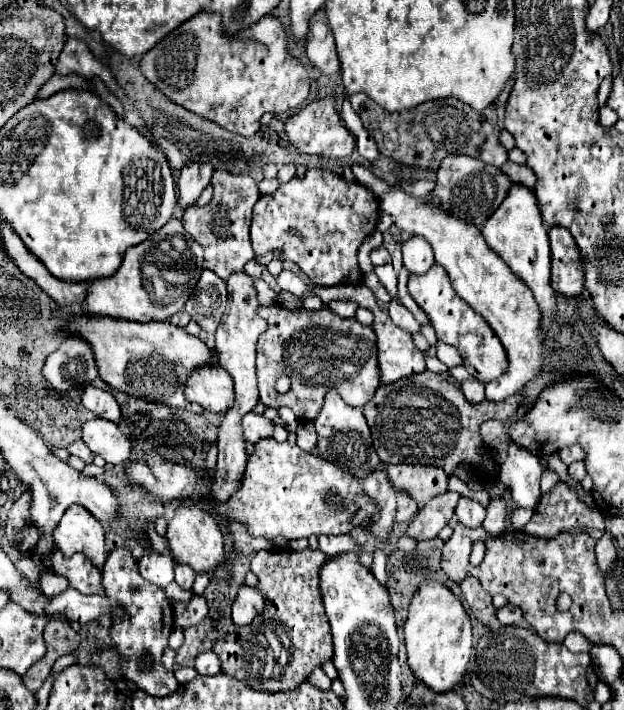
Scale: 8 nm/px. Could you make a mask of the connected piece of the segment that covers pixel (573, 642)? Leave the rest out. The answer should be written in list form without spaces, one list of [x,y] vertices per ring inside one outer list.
[[[569,633],[563,643],[567,645],[569,651],[575,651],[575,653],[581,653],[581,651],[589,651],[591,649],[591,643],[581,633]]]

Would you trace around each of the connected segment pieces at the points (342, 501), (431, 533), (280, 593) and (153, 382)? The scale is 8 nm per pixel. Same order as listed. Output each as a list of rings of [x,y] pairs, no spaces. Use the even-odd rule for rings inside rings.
[[[269,437],[255,445],[241,489],[227,505],[219,505],[217,511],[223,517],[245,523],[253,537],[273,539],[283,535],[287,539],[299,539],[351,533],[355,527],[369,523],[369,517],[377,513],[377,505],[365,497],[359,479],[351,473],[345,473],[319,455],[301,451],[297,445],[289,445],[287,441],[277,443]]]
[[[443,493],[439,497],[435,497],[433,501],[429,501],[417,515],[415,519],[409,523],[407,527],[407,535],[413,537],[415,541],[425,541],[425,539],[435,539],[437,533],[449,523],[455,505],[459,501],[459,493]]]
[[[269,549],[251,559],[251,571],[257,575],[265,599],[265,609],[245,629],[233,629],[223,635],[213,651],[221,661],[221,671],[245,681],[257,691],[289,691],[299,687],[315,667],[333,657],[331,627],[319,589],[319,571],[327,555],[321,549]]]
[[[81,317],[67,329],[79,333],[93,345],[99,375],[107,385],[131,397],[145,397],[145,401],[155,401],[173,409],[187,407],[185,381],[189,373],[217,363],[215,349],[209,349],[205,341],[189,335],[185,329],[177,329],[169,321],[139,323],[113,321],[111,317]]]

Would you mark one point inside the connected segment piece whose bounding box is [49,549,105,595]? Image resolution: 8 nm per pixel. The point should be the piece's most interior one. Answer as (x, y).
(82, 575)

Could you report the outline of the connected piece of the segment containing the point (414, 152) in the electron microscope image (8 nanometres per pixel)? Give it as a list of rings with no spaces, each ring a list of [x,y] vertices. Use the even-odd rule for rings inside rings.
[[[365,93],[351,95],[351,105],[363,121],[363,127],[375,139],[379,153],[409,167],[437,171],[441,161],[453,153],[475,157],[483,163],[501,167],[507,161],[507,149],[499,143],[497,113],[493,105],[481,113],[457,99],[437,99],[421,103],[413,109],[389,113],[373,103]]]

